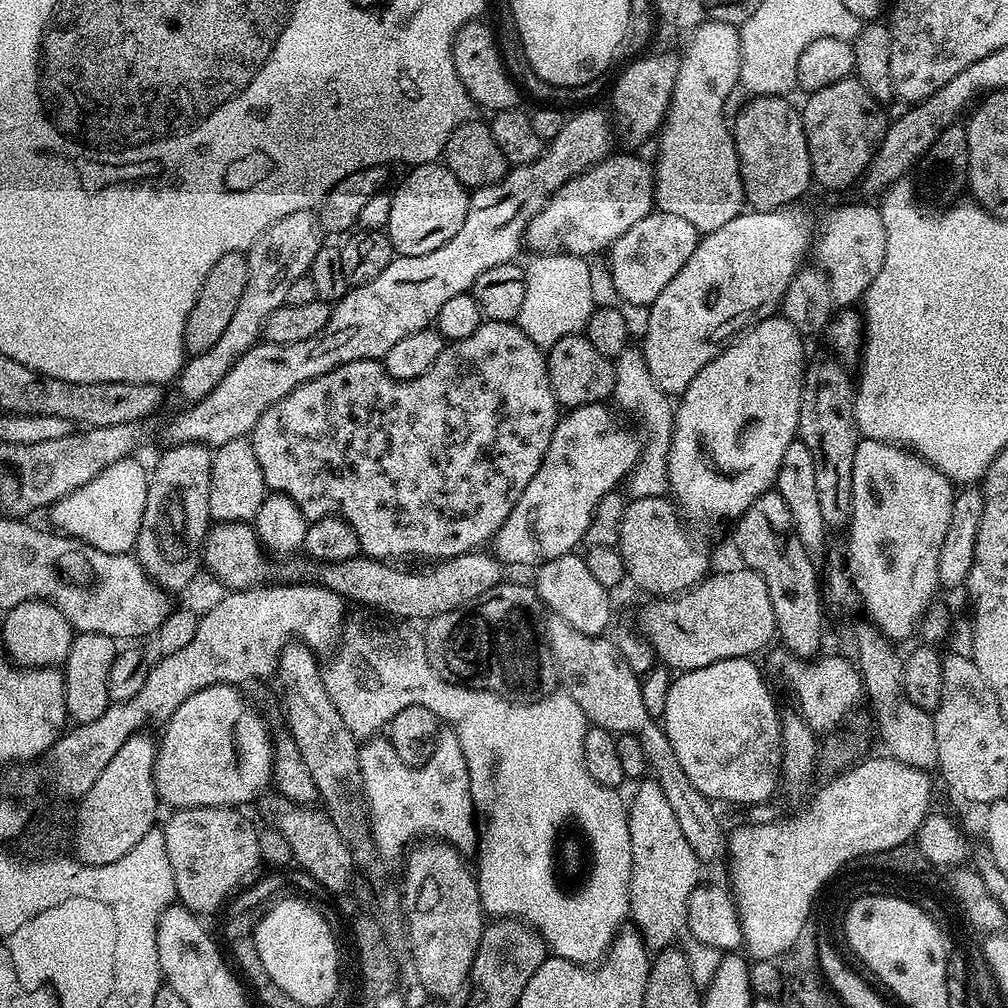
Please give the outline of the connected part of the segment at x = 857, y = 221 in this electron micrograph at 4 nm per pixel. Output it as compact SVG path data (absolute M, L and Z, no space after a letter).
M875 203L844 204L824 216L824 225L819 225L814 236L815 263L828 275L832 287L832 299L837 305L852 306L863 301L866 290L874 278L878 278L878 270L882 270L882 262L886 262L886 226L882 226L882 214Z

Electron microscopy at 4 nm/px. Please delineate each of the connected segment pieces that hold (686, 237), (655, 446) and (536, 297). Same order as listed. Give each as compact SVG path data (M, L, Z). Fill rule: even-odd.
M653 210L649 216L642 218L642 222L634 222L622 238L612 243L607 249L606 266L614 278L614 288L618 290L621 301L625 304L652 304L666 285L670 278L686 266L686 258L694 254L698 233L690 222L678 218L675 214L666 214L659 210Z
M629 350L615 357L616 390L614 393L615 407L621 413L633 412L640 416L639 427L648 431L646 447L640 453L640 460L632 468L632 473L626 477L626 492L631 499L654 498L668 492L668 455L672 441L672 418L674 404L669 393L662 391L658 382L650 378L650 366L646 366L643 351ZM624 411L624 412L623 412ZM628 484L628 488L627 488Z
M542 252L531 258L529 264L523 265L526 295L514 322L530 342L547 350L558 342L558 338L581 335L590 322L590 314L597 308L590 287L592 264L583 256L565 252Z

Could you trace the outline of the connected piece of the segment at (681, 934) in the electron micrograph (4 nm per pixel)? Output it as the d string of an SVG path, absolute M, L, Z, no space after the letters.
M644 778L635 785L636 793L627 805L630 826L630 854L632 877L628 910L631 923L644 937L644 943L652 950L678 946L690 962L690 974L694 974L694 986L706 990L714 978L722 959L722 952L714 946L704 945L689 935L687 908L691 892L701 883L699 860L686 840L662 788L654 778Z

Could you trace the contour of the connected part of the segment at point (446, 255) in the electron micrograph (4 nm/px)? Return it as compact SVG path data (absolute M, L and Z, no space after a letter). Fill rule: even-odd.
M584 108L577 116L569 115L562 130L558 130L556 137L547 141L544 151L534 162L515 165L498 182L475 189L469 195L466 222L462 222L462 230L458 230L458 234L454 234L450 242L438 246L438 250L430 250L430 254L396 256L390 262L390 266L386 266L386 270L382 270L382 274L374 278L374 282L349 287L347 294L331 305L332 313L326 326L321 332L314 334L314 338L306 338L306 342L289 344L257 342L253 348L246 350L246 354L242 354L242 358L238 358L234 366L230 366L226 378L222 378L222 382L218 382L218 386L214 386L214 390L210 390L206 398L185 407L183 409L185 412L169 422L167 443L203 444L215 450L234 438L248 436L265 410L274 406L274 402L286 398L290 390L302 386L302 382L310 382L346 362L380 360L386 354L386 350L392 349L400 339L406 338L406 334L414 334L414 330L435 325L436 315L438 310L442 310L443 304L454 298L454 294L469 291L478 274L486 274L486 270L494 266L511 264L517 259L516 255L524 244L524 231L562 185L570 182L570 178L602 162L607 156L613 155L614 124L609 113L605 109L604 112L600 108Z

